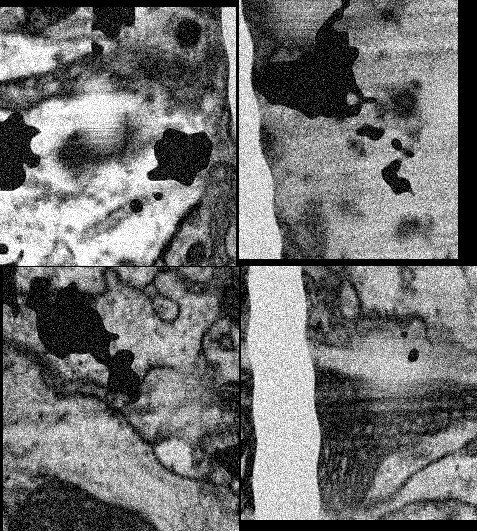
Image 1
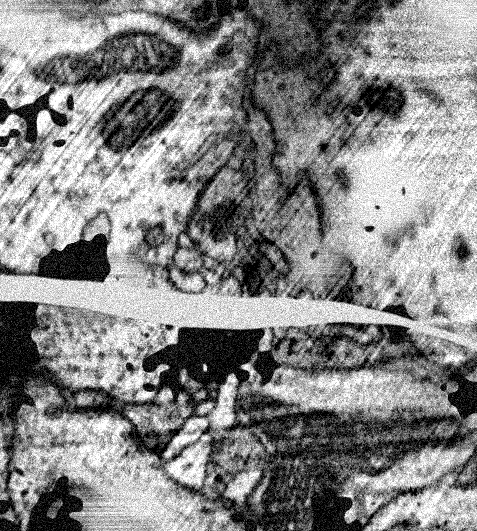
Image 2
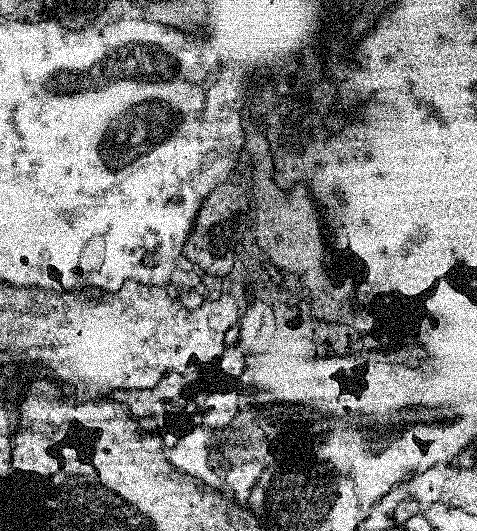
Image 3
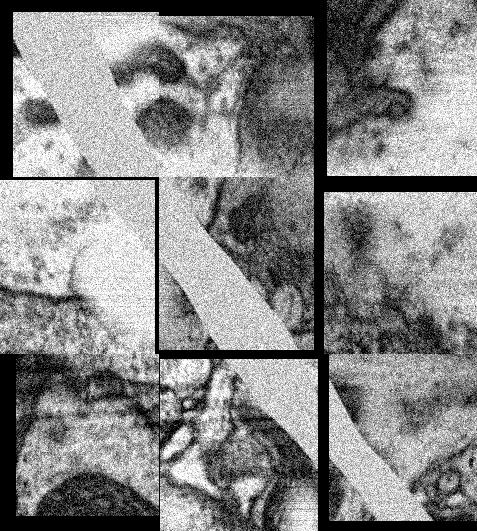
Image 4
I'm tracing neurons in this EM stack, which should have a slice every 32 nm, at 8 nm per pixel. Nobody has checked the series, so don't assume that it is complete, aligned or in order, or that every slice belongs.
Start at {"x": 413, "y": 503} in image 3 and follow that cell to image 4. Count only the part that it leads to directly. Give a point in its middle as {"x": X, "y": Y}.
{"x": 449, "y": 481}

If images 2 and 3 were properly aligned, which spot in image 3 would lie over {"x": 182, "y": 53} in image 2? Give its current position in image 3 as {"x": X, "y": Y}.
{"x": 180, "y": 65}

